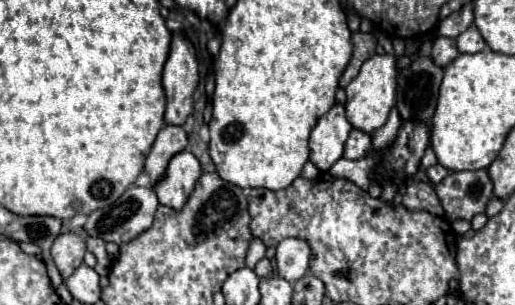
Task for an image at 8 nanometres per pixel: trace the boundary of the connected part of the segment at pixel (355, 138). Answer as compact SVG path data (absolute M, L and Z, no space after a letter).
M356 128L350 132L346 146L344 146L344 158L348 160L358 160L364 158L372 150L372 136L358 132Z

